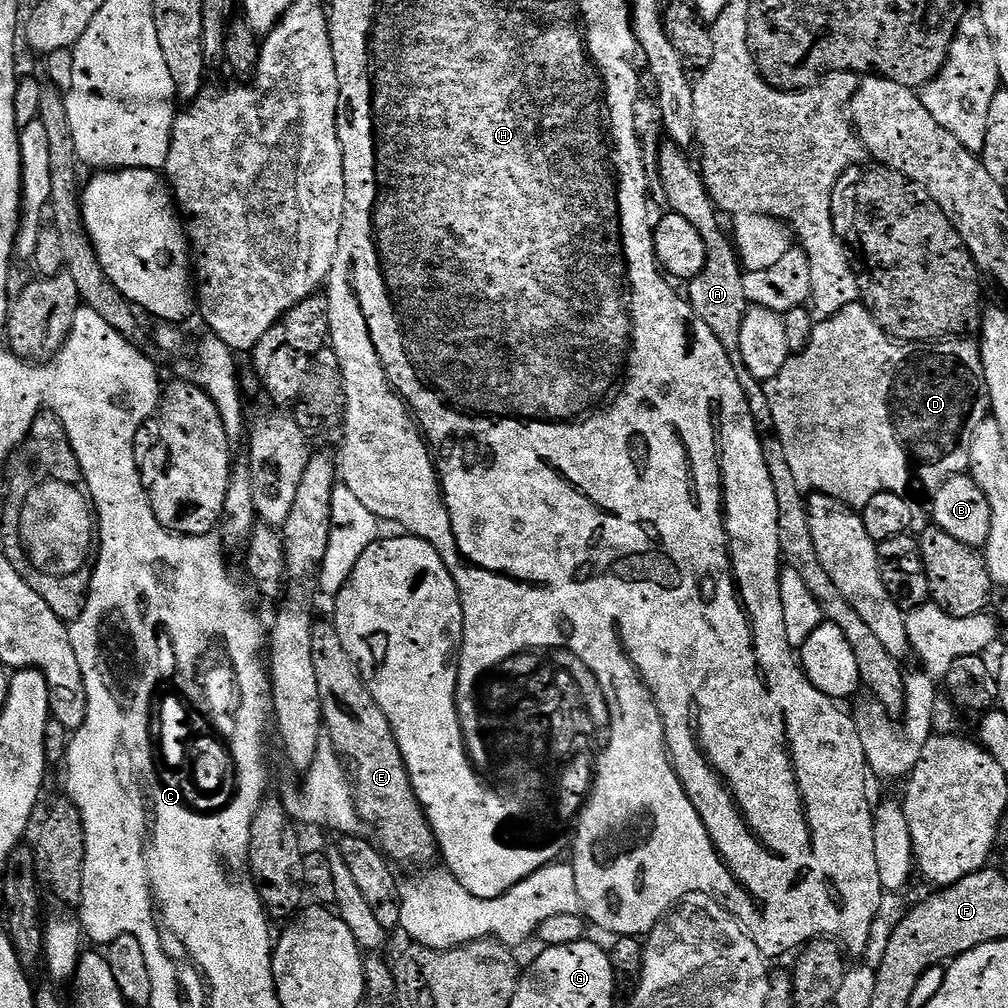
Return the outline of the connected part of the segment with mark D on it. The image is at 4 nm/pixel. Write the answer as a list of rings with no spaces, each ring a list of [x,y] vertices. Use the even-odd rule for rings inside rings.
[[[857,302],[838,310],[838,314],[821,319],[812,329],[810,346],[806,350],[789,355],[786,366],[778,370],[772,380],[764,384],[764,393],[772,415],[772,430],[782,442],[782,454],[786,454],[786,463],[794,474],[794,482],[805,493],[838,498],[846,506],[863,510],[866,502],[874,494],[893,492],[899,496],[908,496],[912,492],[935,494],[952,476],[959,476],[969,471],[970,442],[983,420],[989,419],[988,387],[986,374],[982,366],[980,349],[968,338],[953,338],[939,342],[924,342],[917,346],[912,342],[897,342],[880,328],[870,309],[862,302]]]

